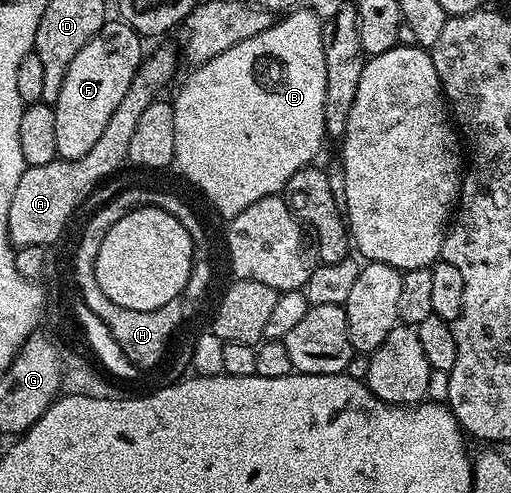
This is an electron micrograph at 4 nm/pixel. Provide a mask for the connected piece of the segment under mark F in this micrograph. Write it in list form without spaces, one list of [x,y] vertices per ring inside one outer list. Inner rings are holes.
[[[108,20],[97,36],[73,56],[73,64],[69,64],[69,72],[65,72],[61,92],[53,104],[57,116],[58,157],[77,160],[97,144],[101,132],[105,132],[105,124],[117,112],[117,104],[129,92],[133,76],[143,64],[143,45],[144,39],[132,26],[122,20]]]

